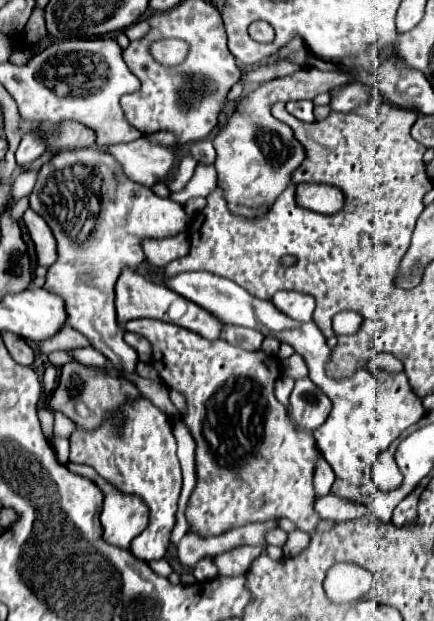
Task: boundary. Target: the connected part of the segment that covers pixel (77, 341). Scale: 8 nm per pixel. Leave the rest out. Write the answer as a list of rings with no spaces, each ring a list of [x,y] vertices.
[[[63,326],[57,336],[41,342],[39,346],[41,346],[43,354],[49,354],[53,350],[75,350],[75,348],[85,348],[85,346],[91,346],[91,344],[81,332],[73,330],[71,326]]]

